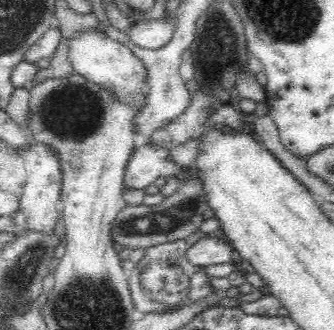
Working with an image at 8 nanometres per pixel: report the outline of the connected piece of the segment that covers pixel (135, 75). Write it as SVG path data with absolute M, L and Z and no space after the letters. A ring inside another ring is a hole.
M90 28L72 35L67 52L68 60L74 73L84 79L110 89L119 97L119 100L129 105L145 105L149 85L147 84L147 70L137 55L124 44L111 39L98 29Z

